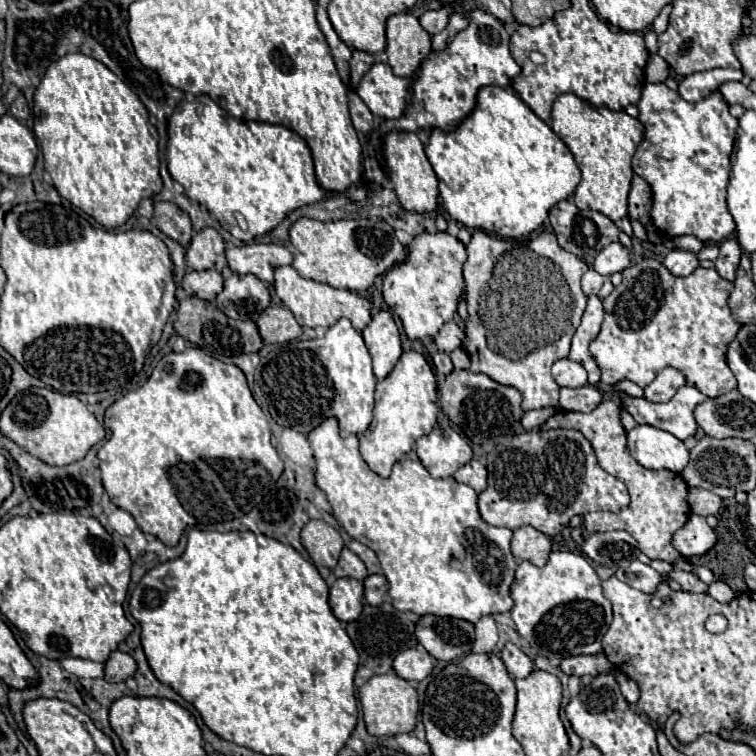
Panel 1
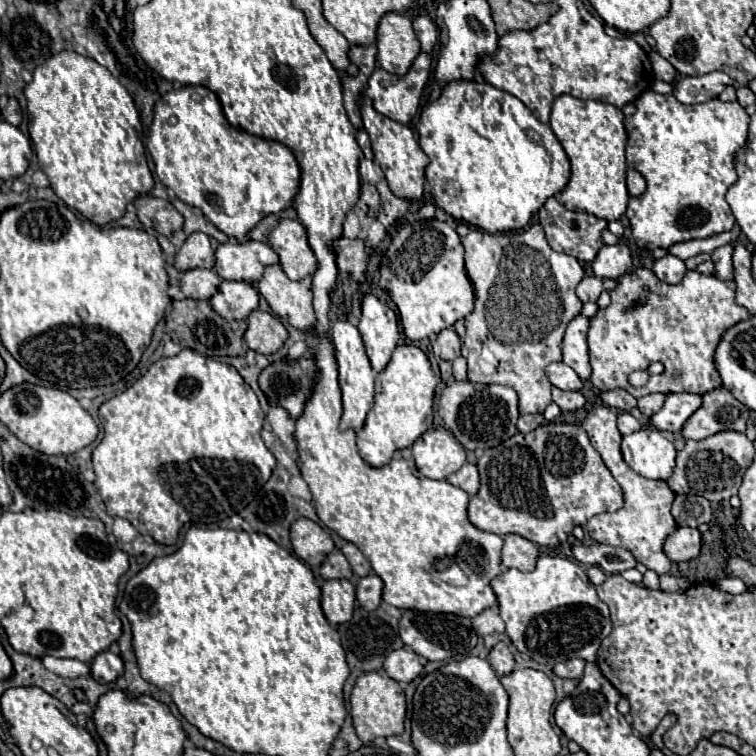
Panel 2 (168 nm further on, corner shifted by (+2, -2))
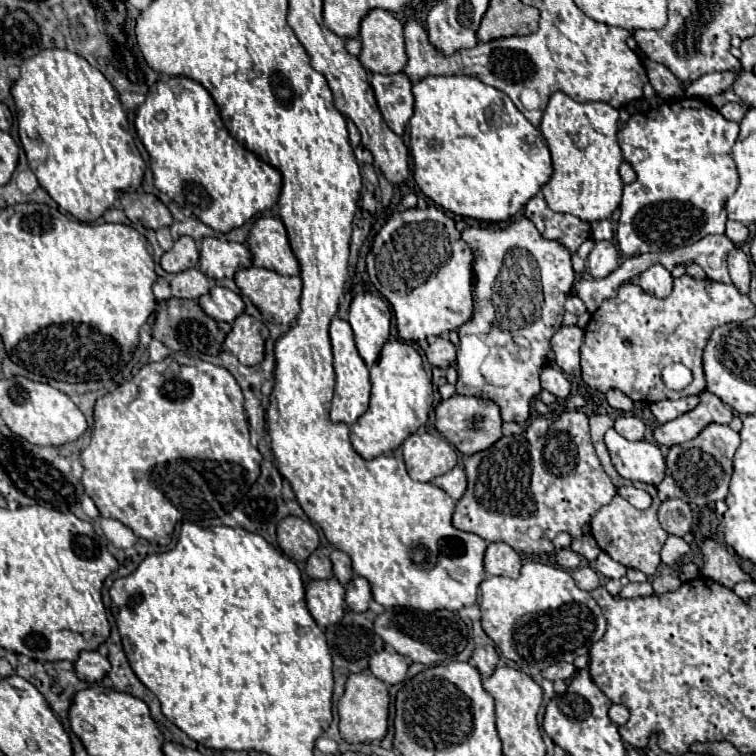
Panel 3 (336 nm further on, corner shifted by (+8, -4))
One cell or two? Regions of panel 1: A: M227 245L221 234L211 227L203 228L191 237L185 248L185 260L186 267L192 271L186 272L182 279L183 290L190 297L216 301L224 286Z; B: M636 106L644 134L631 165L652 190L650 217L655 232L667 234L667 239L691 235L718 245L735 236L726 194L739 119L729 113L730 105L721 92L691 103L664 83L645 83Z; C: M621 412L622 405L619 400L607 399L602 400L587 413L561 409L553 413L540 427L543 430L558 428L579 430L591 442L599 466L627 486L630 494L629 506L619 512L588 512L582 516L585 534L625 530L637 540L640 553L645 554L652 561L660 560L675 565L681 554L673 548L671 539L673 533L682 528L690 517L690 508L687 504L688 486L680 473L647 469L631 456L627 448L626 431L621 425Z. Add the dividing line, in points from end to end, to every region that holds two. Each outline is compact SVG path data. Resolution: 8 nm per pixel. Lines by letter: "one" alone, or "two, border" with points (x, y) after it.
A: two, border (192, 271), (215, 269), (222, 273)
B: one
C: one

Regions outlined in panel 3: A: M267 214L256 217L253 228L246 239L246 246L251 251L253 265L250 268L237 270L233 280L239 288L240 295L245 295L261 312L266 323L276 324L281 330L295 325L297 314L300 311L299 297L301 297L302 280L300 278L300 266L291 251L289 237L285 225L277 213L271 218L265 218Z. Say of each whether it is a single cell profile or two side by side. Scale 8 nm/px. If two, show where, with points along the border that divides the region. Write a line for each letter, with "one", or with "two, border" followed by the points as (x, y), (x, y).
A: two, border (253, 265), (266, 267), (283, 275), (299, 276)

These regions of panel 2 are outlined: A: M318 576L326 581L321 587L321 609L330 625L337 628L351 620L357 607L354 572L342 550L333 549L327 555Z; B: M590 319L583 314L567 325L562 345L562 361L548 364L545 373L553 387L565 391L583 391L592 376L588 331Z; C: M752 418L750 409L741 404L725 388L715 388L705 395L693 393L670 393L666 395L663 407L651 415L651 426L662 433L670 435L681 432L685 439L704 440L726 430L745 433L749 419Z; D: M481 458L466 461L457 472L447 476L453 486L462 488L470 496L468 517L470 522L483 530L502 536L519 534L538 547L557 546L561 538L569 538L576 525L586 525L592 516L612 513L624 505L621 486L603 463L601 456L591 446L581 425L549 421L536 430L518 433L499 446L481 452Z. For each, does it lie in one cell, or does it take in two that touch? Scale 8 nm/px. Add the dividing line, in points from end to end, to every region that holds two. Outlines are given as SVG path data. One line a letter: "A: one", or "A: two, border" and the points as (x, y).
A: two, border (325, 580), (346, 578), (352, 581)
B: two, border (561, 361), (566, 363), (586, 382)
C: two, border (702, 395), (700, 405), (686, 420), (682, 426), (682, 432)
D: two, border (474, 460), (478, 471), (479, 487), (472, 497)

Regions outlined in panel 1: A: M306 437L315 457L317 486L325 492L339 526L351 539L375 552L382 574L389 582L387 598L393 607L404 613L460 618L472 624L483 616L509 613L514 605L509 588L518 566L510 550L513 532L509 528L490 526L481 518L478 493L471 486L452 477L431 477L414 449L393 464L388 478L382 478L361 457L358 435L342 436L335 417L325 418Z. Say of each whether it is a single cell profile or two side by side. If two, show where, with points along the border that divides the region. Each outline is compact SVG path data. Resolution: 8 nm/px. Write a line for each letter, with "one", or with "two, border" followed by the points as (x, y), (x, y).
A: one

